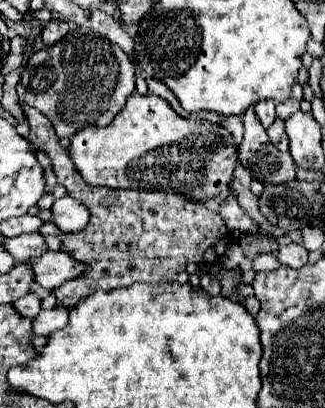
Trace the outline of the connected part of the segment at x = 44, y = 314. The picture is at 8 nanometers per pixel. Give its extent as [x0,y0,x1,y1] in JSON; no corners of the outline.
[33,309,69,335]

